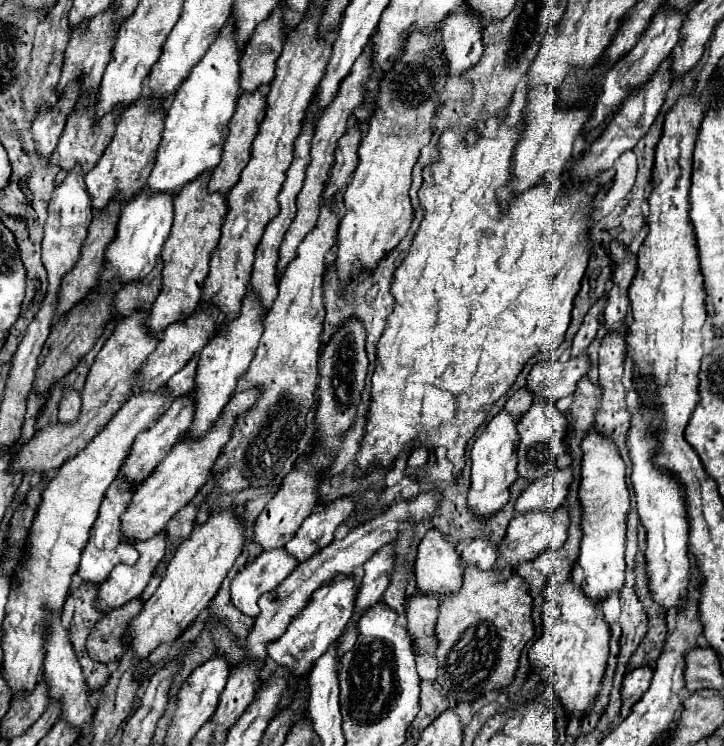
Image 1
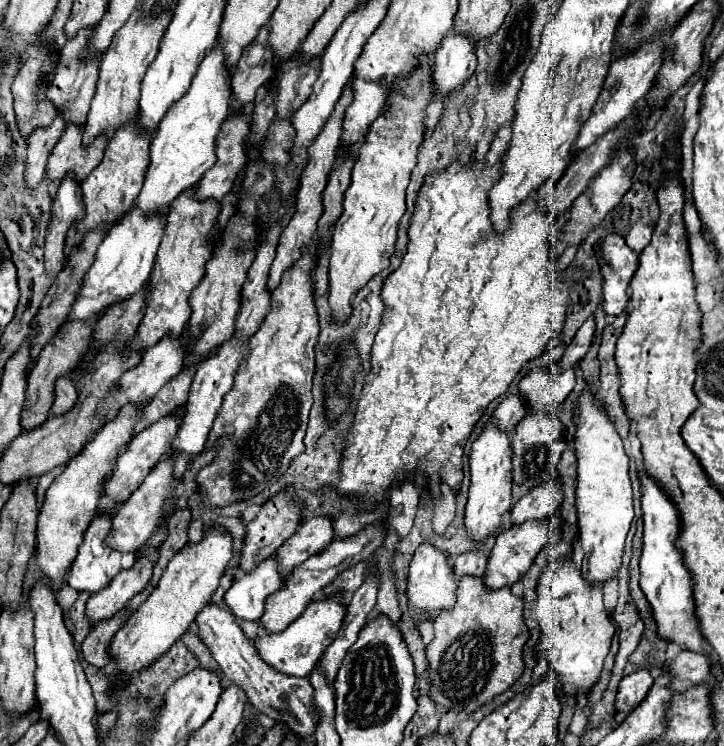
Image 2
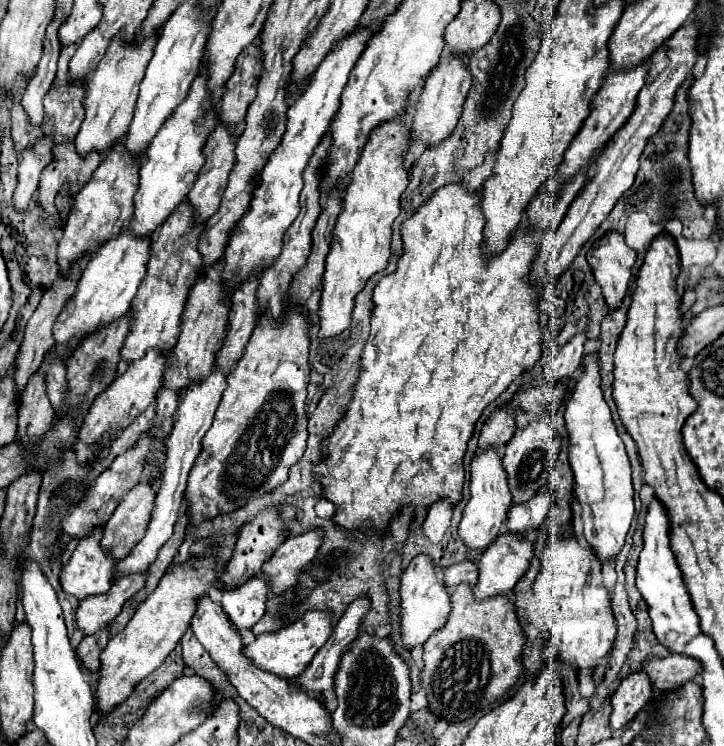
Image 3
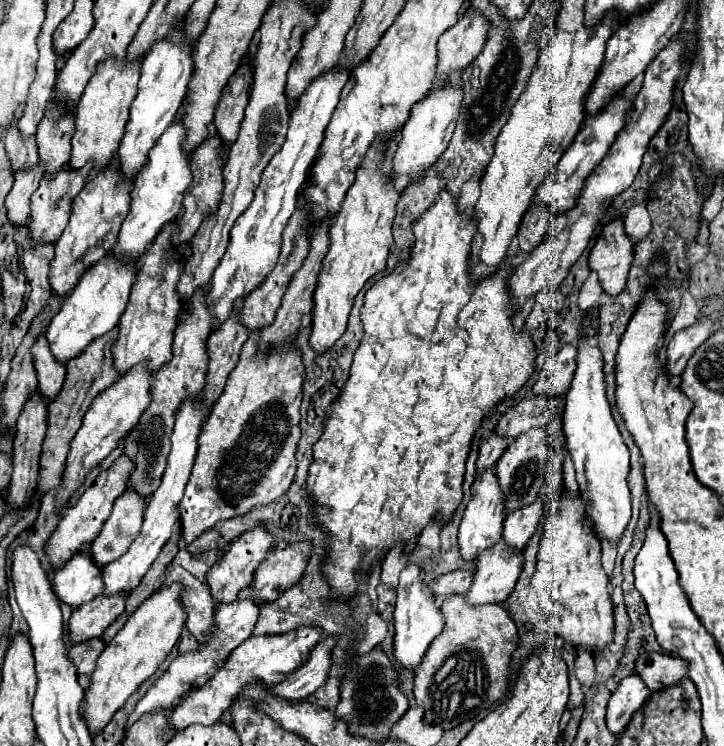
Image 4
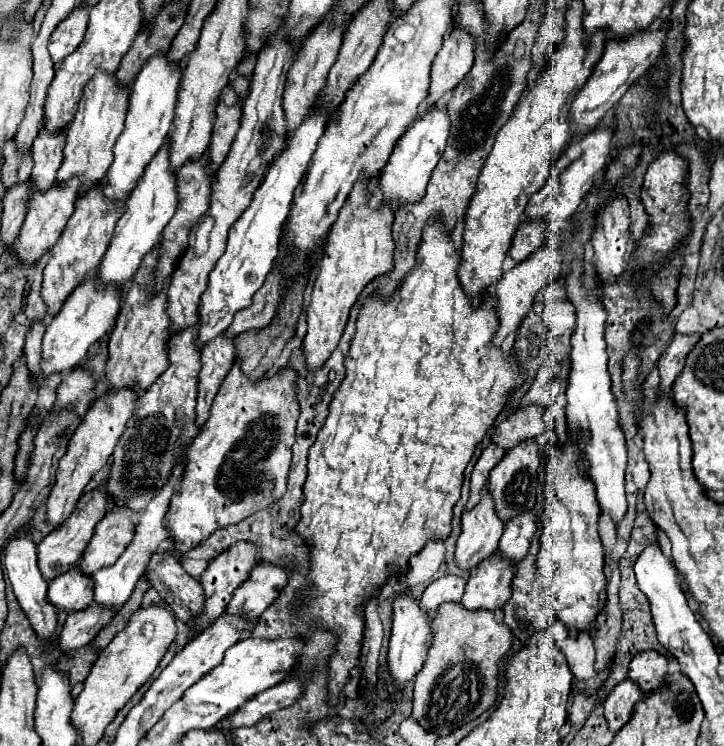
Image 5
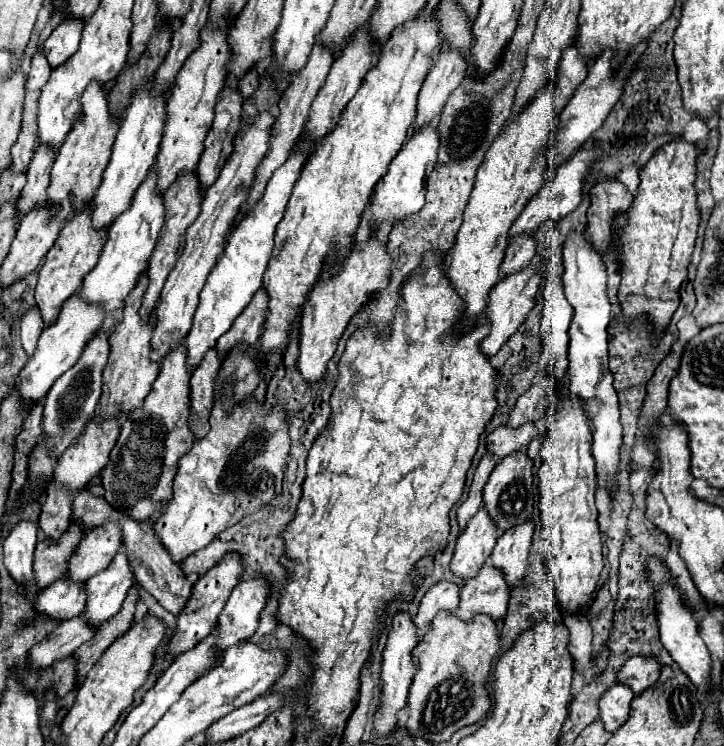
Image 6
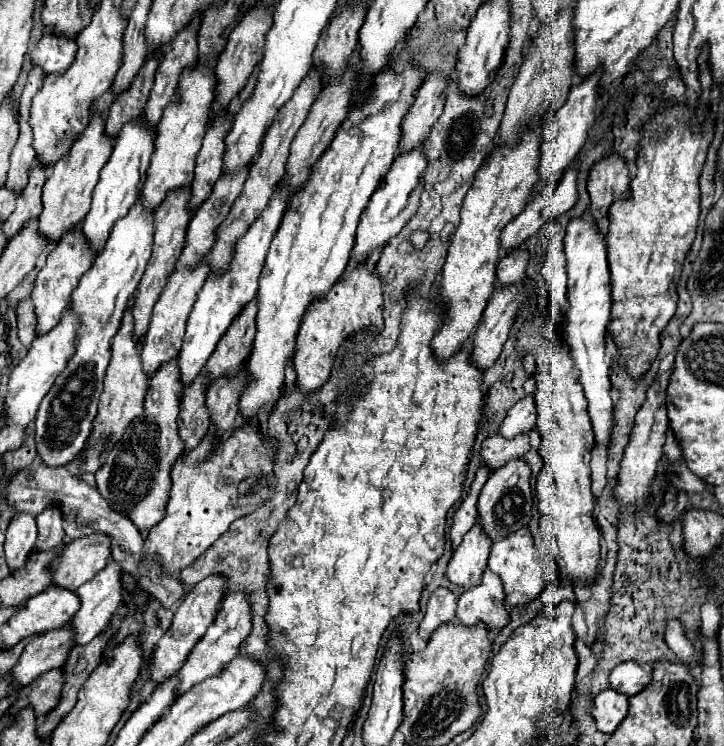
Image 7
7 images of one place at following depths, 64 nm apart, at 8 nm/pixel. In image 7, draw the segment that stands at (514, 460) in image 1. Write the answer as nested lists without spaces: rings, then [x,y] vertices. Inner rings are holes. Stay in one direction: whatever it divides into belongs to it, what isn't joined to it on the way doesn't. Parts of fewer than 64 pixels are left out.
[[[478,518],[476,524],[470,528],[470,532],[464,534],[462,542],[454,550],[452,560],[448,562],[446,574],[450,582],[464,586],[464,588],[476,586],[488,564],[492,544],[494,540],[488,540],[488,534],[484,532],[484,526]]]

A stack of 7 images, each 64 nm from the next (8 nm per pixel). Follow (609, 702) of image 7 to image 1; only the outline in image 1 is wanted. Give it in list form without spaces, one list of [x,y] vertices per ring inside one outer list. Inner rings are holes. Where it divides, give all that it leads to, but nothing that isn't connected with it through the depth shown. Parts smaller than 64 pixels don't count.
[[[640,666],[630,670],[624,676],[622,682],[622,718],[626,718],[632,710],[632,706],[642,698],[642,694],[648,690],[652,680],[652,668],[650,666]]]

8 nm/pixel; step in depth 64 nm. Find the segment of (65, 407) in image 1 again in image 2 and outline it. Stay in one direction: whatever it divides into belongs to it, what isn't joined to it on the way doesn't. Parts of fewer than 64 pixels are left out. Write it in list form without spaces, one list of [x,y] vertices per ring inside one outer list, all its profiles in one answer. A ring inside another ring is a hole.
[[[62,376],[60,380],[56,380],[56,400],[54,400],[54,406],[52,406],[52,412],[54,416],[64,416],[68,414],[76,402],[78,402],[78,392],[76,392],[76,386],[70,382],[68,376]]]

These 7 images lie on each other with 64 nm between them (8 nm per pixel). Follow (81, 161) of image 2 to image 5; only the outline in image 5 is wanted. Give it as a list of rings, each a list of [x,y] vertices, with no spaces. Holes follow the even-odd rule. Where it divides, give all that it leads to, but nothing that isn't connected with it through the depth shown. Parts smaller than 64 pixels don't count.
[[[72,178],[72,180],[64,182],[64,184],[52,186],[52,188],[46,190],[46,192],[40,192],[40,190],[38,190],[38,192],[32,194],[30,204],[28,204],[26,222],[22,224],[20,236],[18,236],[18,240],[14,242],[14,250],[16,250],[16,254],[20,256],[22,262],[26,262],[26,264],[36,262],[46,250],[50,250],[50,248],[56,244],[56,240],[60,238],[60,234],[62,234],[62,230],[64,230],[68,218],[70,218],[72,212],[74,212],[74,202],[76,202],[76,198],[78,198],[80,186],[82,186],[80,180]]]

